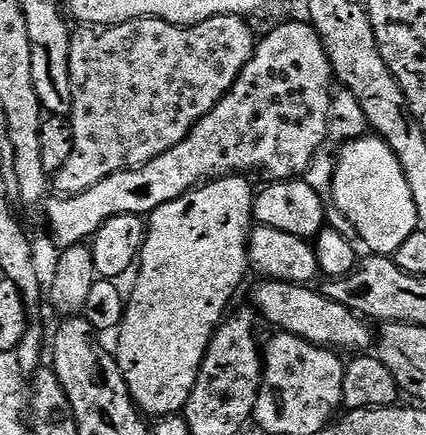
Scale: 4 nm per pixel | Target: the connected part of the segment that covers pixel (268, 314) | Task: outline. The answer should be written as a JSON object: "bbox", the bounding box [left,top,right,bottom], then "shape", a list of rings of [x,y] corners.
{"bbox":[253,279,371,351],"shape":[[[268,279],[260,282],[253,289],[253,301],[257,304],[256,312],[262,318],[266,317],[271,324],[282,333],[290,333],[296,337],[303,338],[304,341],[310,341],[313,345],[324,345],[334,351],[342,351],[341,349],[357,349],[353,351],[365,351],[371,345],[371,333],[369,337],[369,329],[364,320],[352,309],[347,308],[343,303],[335,303],[330,297],[325,296],[324,292],[313,290],[309,285],[292,285],[286,281],[270,281]]]}

